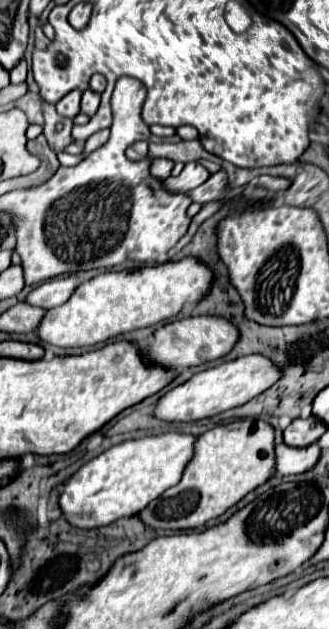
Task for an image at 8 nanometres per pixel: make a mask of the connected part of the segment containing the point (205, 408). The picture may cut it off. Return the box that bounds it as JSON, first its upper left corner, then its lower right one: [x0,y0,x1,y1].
[155,354,283,422]

